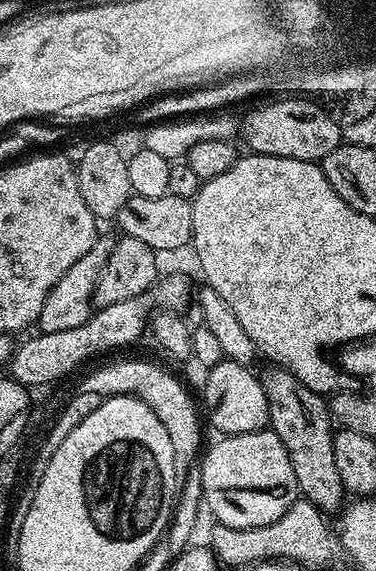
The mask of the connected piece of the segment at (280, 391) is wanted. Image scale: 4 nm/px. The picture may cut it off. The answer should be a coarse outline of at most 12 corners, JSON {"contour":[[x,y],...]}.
{"contour":[[281,365],[259,375],[300,495],[344,505],[328,401]]}

